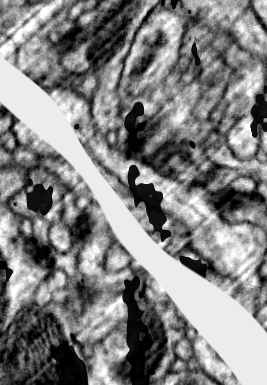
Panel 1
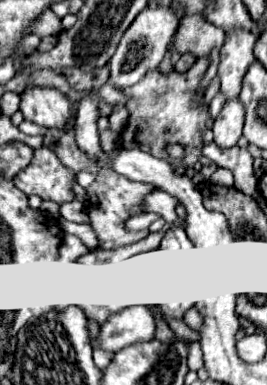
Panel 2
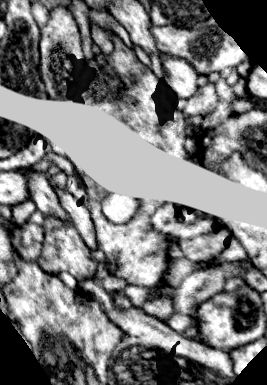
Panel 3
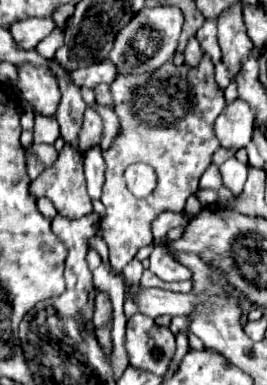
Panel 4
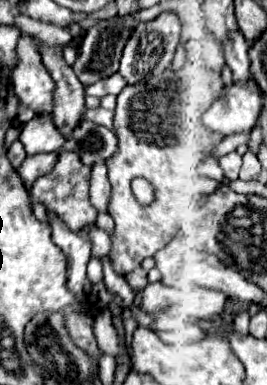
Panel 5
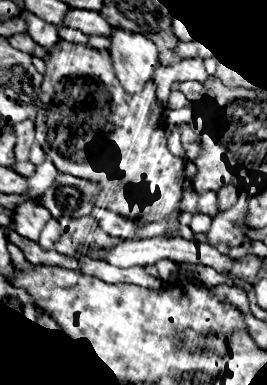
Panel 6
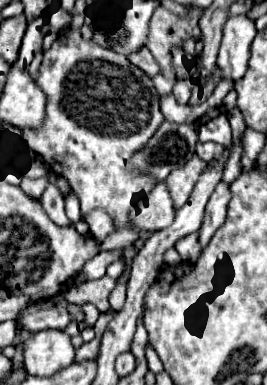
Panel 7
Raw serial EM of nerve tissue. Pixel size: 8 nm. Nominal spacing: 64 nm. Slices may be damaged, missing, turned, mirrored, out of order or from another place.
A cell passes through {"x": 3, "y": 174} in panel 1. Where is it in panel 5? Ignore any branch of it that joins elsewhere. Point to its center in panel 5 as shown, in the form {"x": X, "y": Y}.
{"x": 36, "y": 166}

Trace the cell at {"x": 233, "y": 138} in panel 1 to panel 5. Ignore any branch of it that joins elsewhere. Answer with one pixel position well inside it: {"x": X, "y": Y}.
{"x": 237, "y": 112}

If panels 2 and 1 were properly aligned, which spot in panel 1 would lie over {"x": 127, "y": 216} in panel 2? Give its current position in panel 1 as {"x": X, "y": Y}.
{"x": 110, "y": 250}

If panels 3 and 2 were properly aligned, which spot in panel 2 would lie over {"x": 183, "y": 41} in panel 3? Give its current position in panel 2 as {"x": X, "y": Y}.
{"x": 260, "y": 87}

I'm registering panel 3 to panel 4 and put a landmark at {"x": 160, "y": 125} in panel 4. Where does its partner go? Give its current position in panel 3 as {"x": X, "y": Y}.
{"x": 119, "y": 104}

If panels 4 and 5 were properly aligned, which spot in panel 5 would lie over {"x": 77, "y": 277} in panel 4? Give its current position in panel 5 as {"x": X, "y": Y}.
{"x": 76, "y": 288}

